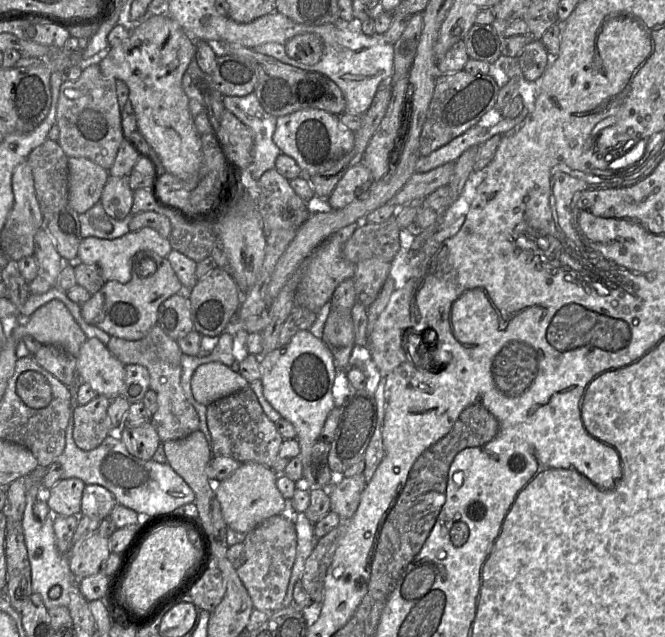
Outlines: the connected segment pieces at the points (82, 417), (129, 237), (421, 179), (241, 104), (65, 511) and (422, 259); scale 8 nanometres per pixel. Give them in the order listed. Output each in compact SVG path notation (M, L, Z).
M97 395L87 404L74 408L73 439L79 449L93 450L113 432L107 413L111 400L107 396Z
M145 227L137 231L129 231L127 234L113 240L97 237L82 238L77 261L96 267L105 281L127 283L132 277L133 268L135 268L134 261L137 263L142 257L149 256L147 254L138 255L139 252L153 251L161 257L167 257L172 250L168 238L160 235L153 228Z
M448 162L425 173L415 172L404 186L388 201L402 207L419 198L426 198L441 186L449 184L455 162Z
M254 91L246 96L223 96L223 104L253 133L253 157L251 165L243 173L249 173L258 181L264 172L275 168L280 148L273 141L277 117L267 113Z
M78 478L61 479L51 489L44 491L45 500L54 516L80 516L85 484Z
M407 228L400 231L400 249L390 263L388 276L394 280L395 290L410 279L421 279L431 262L431 258L422 250L416 253L411 251L414 238Z

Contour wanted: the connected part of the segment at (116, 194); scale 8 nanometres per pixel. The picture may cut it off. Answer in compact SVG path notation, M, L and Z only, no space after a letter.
M109 176L102 191L100 202L107 215L123 220L131 211L134 191L129 186L128 176Z

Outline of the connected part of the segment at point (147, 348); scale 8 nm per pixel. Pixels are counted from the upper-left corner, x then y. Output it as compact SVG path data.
M157 323L145 337L139 340L126 340L111 336L107 347L122 364L138 364L148 370L150 389L156 393L158 402L157 411L151 416L150 422L157 431L162 444L183 439L199 430L199 416L186 398L181 385L183 352L177 340L168 336Z

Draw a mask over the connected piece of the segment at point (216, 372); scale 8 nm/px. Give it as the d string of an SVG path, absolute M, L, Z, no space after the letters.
M218 362L199 366L191 381L194 398L205 406L240 391L248 385L249 382L239 373Z

